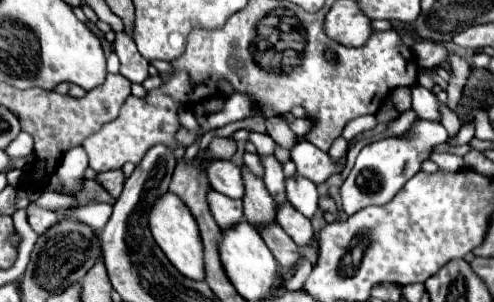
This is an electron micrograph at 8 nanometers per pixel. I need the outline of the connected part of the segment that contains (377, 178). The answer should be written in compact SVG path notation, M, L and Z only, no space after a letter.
M417 120L411 128L411 134L405 138L377 140L373 144L367 144L359 152L353 170L349 172L349 176L341 186L341 202L343 202L343 212L347 216L353 216L367 206L383 206L389 200L393 200L393 196L403 188L403 184L421 170L421 164L431 156L433 148L437 144L447 142L449 136L443 124Z

